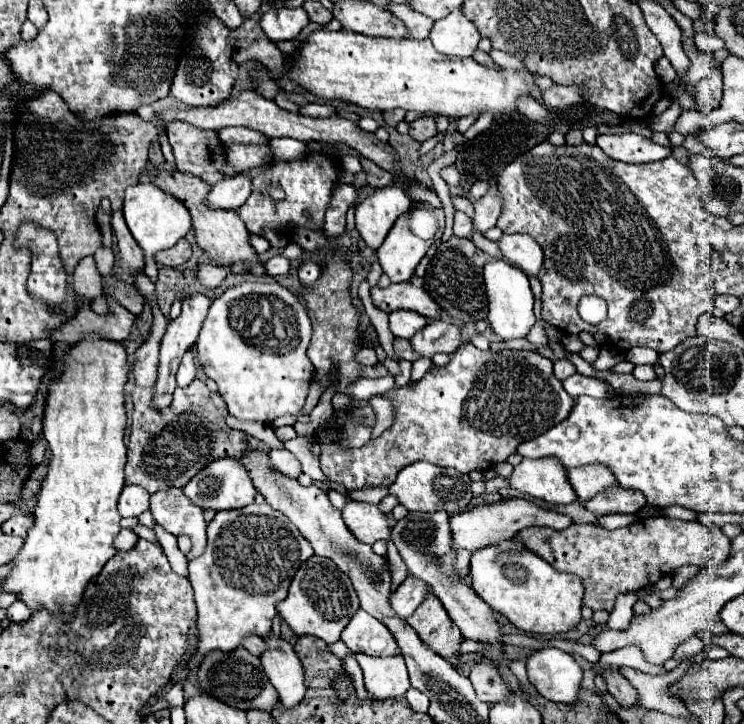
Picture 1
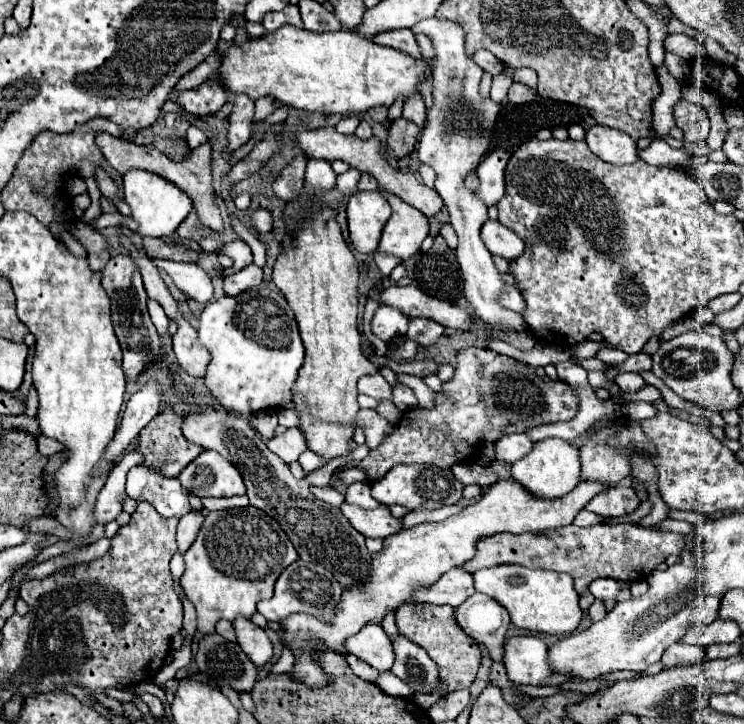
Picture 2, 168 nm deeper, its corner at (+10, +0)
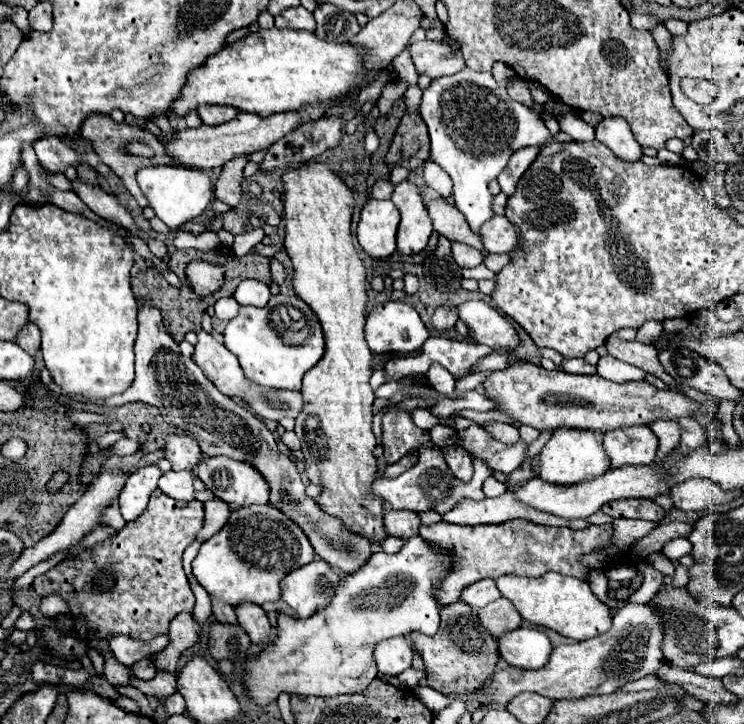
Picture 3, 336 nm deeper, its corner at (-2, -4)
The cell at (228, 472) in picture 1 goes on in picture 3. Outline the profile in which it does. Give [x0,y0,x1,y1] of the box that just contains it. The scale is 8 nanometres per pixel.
[196,457,268,507]

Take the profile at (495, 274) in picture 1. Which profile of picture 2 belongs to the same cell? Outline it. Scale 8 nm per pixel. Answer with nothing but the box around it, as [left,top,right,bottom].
[412,17,526,331]

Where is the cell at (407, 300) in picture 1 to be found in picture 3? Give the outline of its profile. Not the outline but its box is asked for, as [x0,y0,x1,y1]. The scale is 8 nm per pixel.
[458,301,518,347]

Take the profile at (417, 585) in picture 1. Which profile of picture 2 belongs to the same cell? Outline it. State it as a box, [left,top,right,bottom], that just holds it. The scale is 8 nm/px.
[416,567,476,607]

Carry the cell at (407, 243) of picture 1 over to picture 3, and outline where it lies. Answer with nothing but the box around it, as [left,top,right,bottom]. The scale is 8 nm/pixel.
[392,181,432,255]

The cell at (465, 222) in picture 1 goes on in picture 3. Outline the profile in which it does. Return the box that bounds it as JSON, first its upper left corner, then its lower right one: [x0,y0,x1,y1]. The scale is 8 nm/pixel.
[452,241,484,267]

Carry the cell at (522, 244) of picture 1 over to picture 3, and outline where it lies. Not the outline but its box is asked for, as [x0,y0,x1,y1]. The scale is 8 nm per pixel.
[482,215,520,253]

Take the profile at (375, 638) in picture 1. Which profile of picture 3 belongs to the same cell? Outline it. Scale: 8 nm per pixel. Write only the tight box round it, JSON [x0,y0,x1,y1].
[374,637,412,675]

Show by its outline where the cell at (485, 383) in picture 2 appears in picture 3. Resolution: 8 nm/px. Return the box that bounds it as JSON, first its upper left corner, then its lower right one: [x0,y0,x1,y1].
[484,359,716,431]

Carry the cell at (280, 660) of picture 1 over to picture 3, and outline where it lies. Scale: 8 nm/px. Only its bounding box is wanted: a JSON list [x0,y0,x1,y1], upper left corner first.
[236,603,270,645]

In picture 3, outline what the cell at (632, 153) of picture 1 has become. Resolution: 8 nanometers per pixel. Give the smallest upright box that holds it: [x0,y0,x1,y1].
[596,117,642,163]

